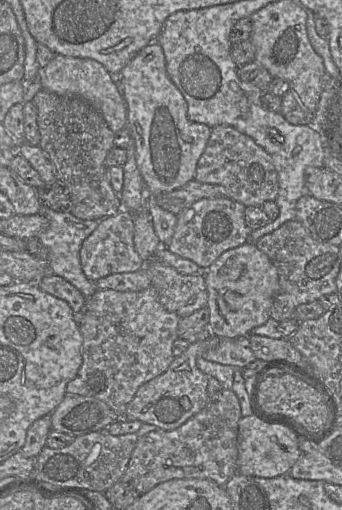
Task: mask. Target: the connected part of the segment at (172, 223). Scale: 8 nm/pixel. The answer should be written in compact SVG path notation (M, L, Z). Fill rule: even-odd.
M153 41L150 44L148 44L147 46L145 46L119 73L119 75L121 75L121 82L122 82L122 95L123 98L127 104L127 117L128 117L128 124L127 127L128 130L130 131L130 134L132 136L132 139L134 139L135 141L135 146L136 146L136 152L135 152L135 157L136 157L136 163L137 163L137 167L139 169L139 172L142 176L143 182L145 187L148 190L148 197L147 197L147 211L150 213L151 215L151 219L153 222L153 226L154 226L154 230L158 236L158 238L160 239L160 241L165 245L168 246L172 240L172 237L174 235L175 232L175 228L177 225L177 220L178 217L177 215L164 210L163 208L161 208L156 200L157 195L161 194L161 193L166 193L166 192L171 192L174 191L176 189L179 189L181 187L183 187L184 185L186 185L188 182L194 180L194 176L196 173L196 167L197 167L197 163L201 157L201 155L203 154L207 142L210 138L210 134L211 134L211 128L205 124L201 124L201 123L195 123L192 122L188 119L187 116L187 110L188 110L188 105L187 102L185 100L185 98L183 97L182 93L179 91L179 89L175 86L175 84L171 81L171 79L169 78L168 74L167 74L167 70L166 70L166 61L165 61L165 55L163 52L163 48L161 47L161 45L158 43L158 41ZM184 136L189 136L192 138L191 142L186 142L183 137Z

